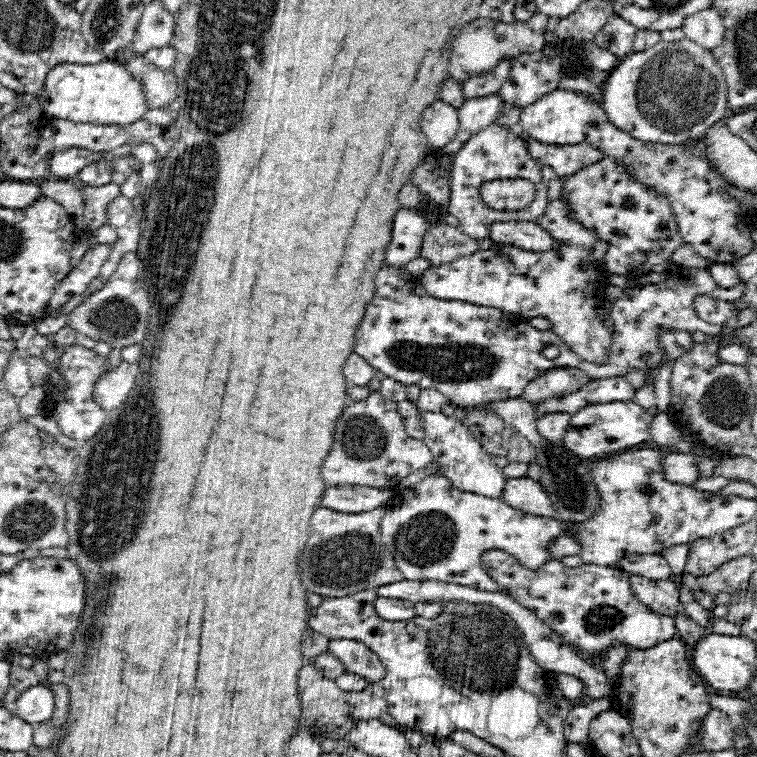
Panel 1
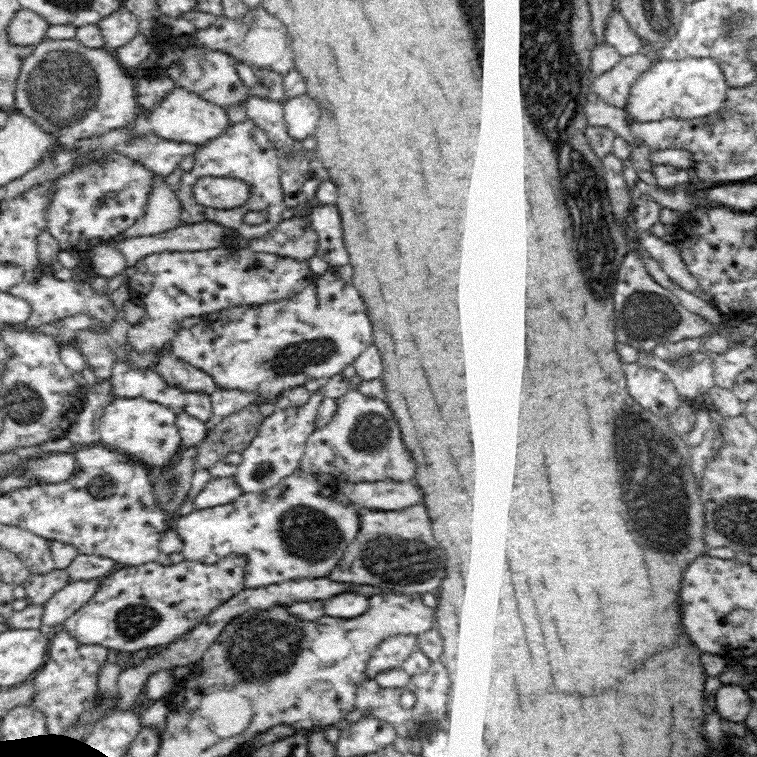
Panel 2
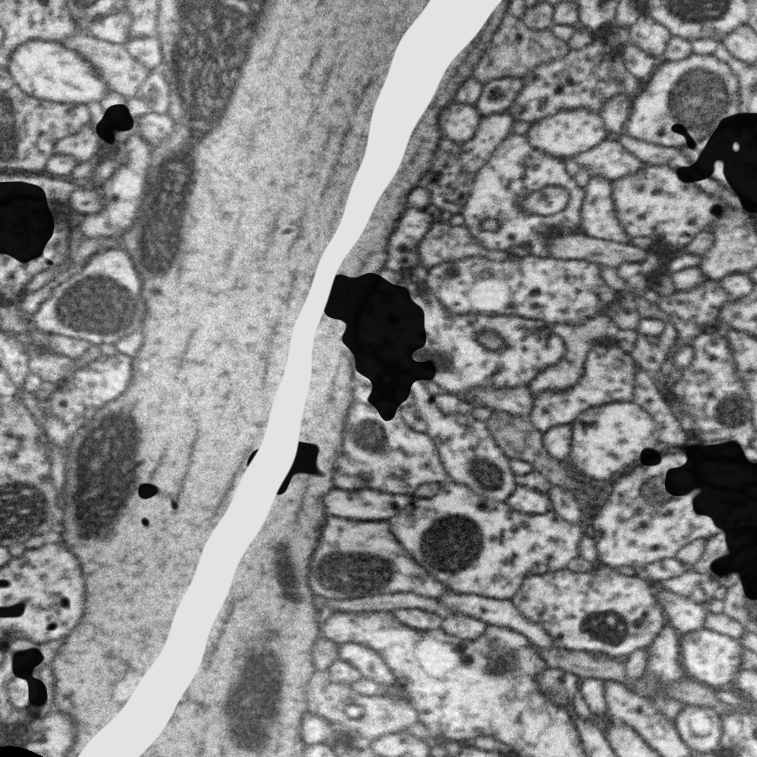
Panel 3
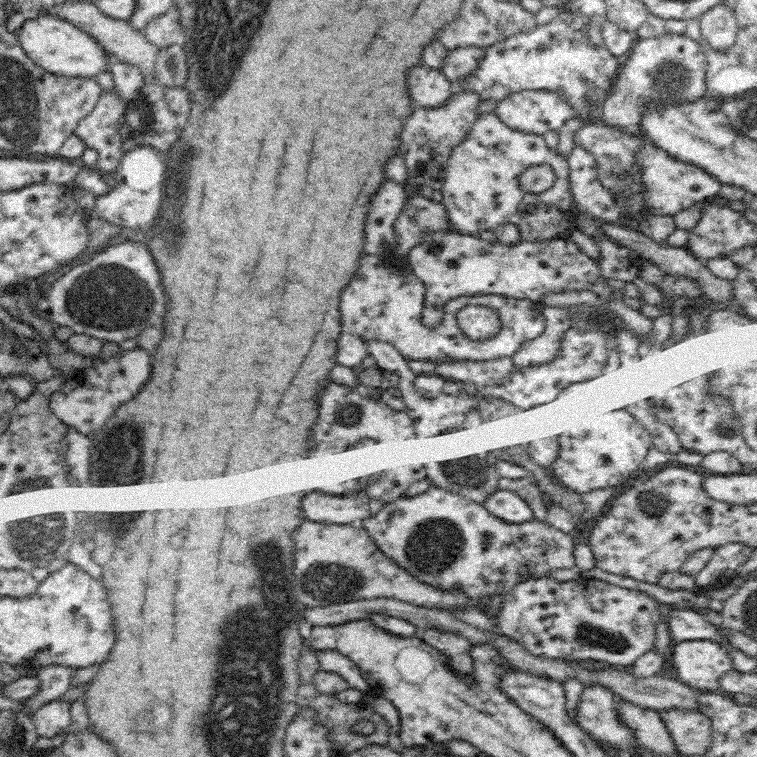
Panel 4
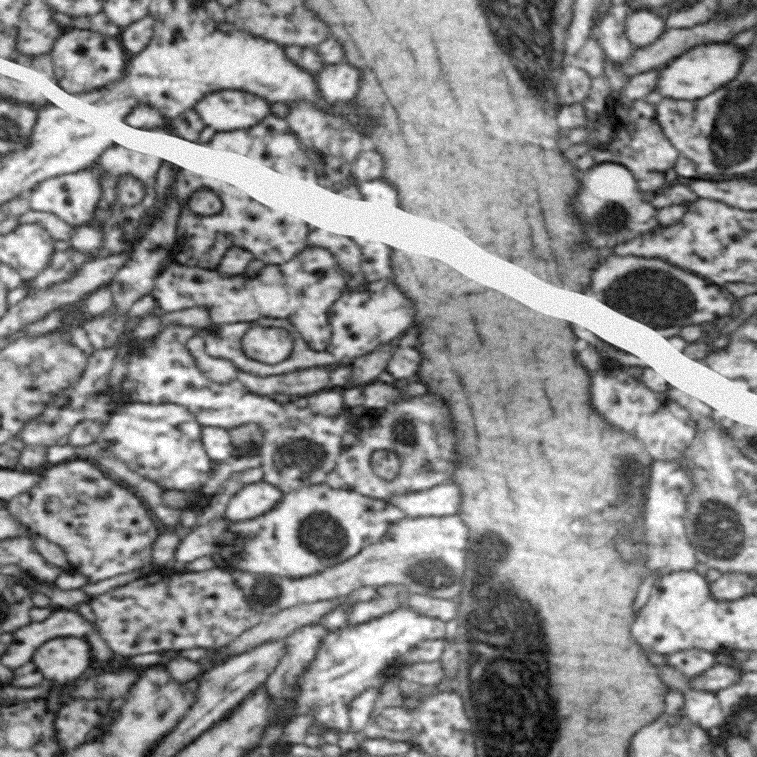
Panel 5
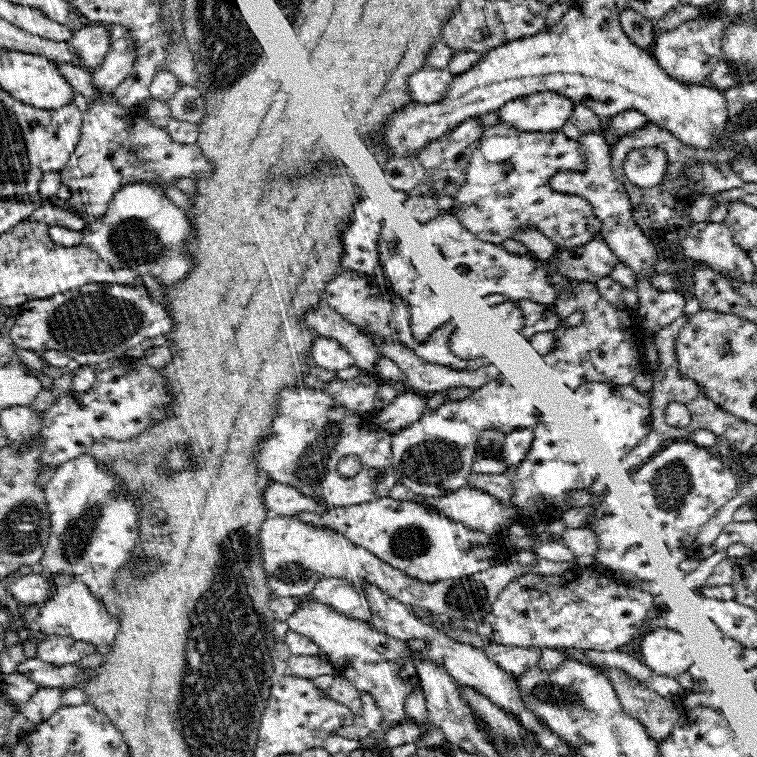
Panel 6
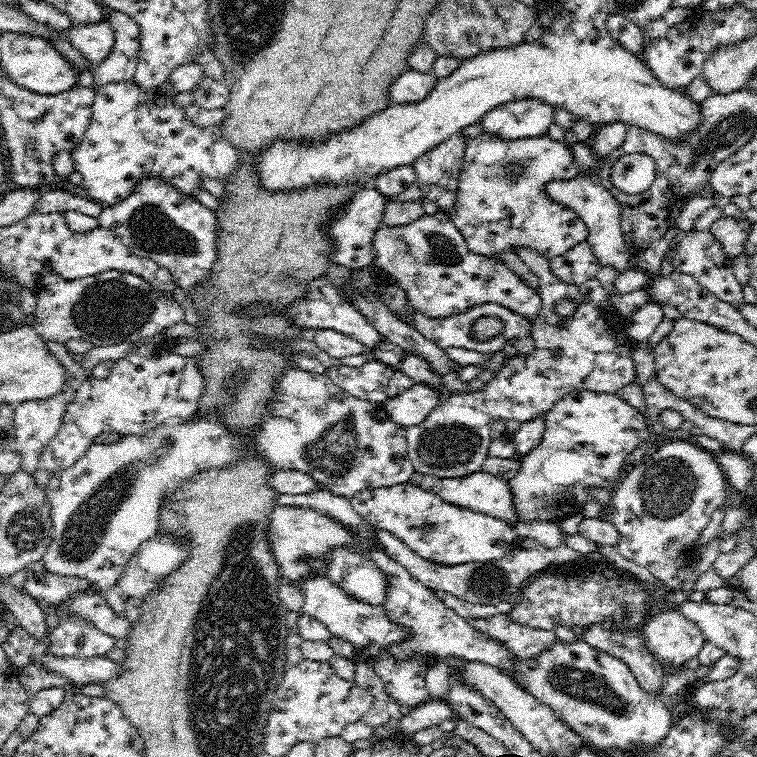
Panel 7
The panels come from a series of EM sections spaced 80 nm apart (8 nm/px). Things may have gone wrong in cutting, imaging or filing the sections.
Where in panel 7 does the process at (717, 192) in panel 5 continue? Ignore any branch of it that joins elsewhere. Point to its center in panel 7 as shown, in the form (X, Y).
(14, 206)

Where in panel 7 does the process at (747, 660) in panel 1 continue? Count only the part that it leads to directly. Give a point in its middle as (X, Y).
(672, 636)

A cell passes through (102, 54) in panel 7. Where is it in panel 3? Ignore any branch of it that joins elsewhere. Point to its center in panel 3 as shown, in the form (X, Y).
(115, 28)

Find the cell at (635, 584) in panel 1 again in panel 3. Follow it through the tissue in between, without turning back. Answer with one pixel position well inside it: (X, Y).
(684, 616)

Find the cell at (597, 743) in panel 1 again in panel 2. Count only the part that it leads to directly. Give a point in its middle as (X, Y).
(108, 739)

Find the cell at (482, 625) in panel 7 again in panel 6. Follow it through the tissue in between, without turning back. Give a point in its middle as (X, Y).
(518, 661)

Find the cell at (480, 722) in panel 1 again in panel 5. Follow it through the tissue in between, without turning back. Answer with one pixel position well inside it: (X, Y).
(346, 661)

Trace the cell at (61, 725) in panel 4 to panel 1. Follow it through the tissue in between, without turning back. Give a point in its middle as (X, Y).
(35, 705)

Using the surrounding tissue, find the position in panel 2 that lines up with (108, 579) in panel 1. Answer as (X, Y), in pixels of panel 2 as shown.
(666, 580)

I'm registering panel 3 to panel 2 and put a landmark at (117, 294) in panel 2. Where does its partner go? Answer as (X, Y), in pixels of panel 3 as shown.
(626, 301)

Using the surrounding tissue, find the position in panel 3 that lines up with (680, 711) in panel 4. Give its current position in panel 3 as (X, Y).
(680, 702)

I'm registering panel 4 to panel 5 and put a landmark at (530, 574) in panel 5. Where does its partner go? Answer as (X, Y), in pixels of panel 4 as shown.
(224, 577)

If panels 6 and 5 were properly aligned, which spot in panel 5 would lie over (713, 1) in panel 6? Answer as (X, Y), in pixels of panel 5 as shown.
(59, 6)

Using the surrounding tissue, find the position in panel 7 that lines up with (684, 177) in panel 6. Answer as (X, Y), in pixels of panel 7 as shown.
(667, 189)

